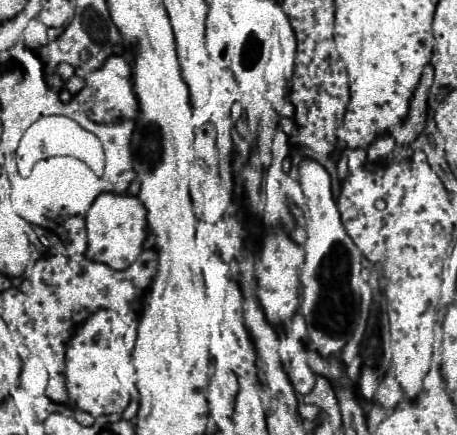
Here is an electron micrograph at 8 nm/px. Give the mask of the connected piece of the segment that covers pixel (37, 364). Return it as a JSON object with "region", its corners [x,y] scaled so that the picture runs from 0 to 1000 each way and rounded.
{"region":[[[85,821],[50,825],[50,848],[46,848],[46,871],[42,871],[37,894],[46,894],[46,899],[77,899],[77,894],[98,899],[103,876],[107,876],[107,857]]]}

